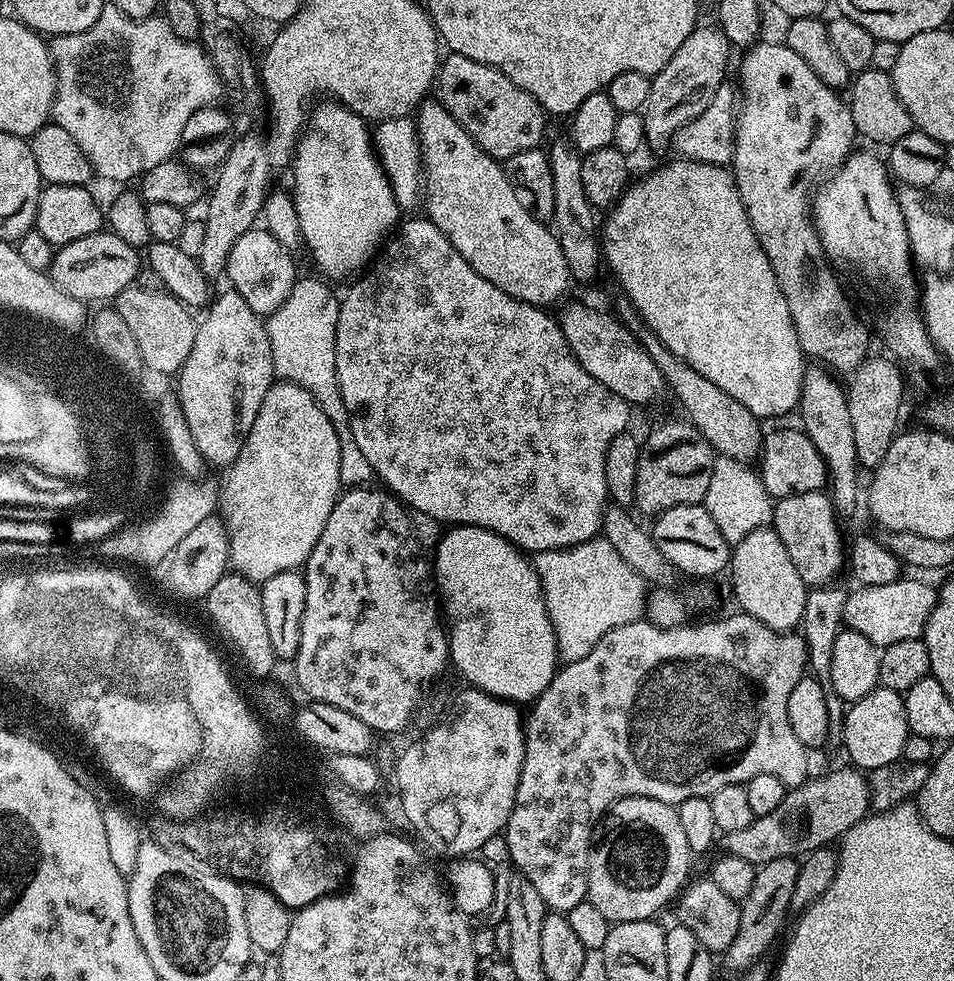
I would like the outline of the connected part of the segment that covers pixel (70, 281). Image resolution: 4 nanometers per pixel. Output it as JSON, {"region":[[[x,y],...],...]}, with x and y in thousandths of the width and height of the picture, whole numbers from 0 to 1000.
{"region":[[[106,234],[82,243],[82,247],[62,250],[55,262],[52,280],[55,286],[73,304],[95,308],[117,308],[130,296],[142,291],[149,272],[148,258],[136,247],[128,247],[124,239]]]}

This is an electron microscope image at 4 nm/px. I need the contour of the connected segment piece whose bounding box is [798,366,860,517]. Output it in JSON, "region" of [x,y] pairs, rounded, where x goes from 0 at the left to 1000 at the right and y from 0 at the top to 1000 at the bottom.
{"region":[[[863,373],[844,374],[843,391],[839,394],[838,424],[841,428],[839,430],[841,438],[853,451],[854,458],[862,464],[867,473],[868,497],[872,507],[872,514],[882,527],[891,525],[899,514],[899,483],[901,483],[901,476],[898,471],[898,455],[895,453],[895,436],[892,433],[889,401],[886,392],[867,375]]]}

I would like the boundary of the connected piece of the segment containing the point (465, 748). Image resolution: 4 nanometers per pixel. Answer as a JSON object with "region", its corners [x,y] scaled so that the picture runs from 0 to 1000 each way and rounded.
{"region":[[[494,699],[485,703],[479,707],[470,731],[455,739],[441,754],[434,755],[415,775],[415,803],[419,806],[425,834],[445,861],[457,864],[462,856],[474,875],[491,875],[502,870],[513,854],[525,851],[531,844],[543,809],[547,773],[551,769],[551,734],[546,723],[536,714],[523,714]]]}

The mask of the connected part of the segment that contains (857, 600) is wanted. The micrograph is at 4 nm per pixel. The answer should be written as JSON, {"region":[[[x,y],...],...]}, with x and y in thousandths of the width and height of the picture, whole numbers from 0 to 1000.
{"region":[[[951,589],[933,593],[933,597],[901,597],[896,601],[898,603],[889,603],[889,613],[885,619],[885,636],[899,646],[912,650],[912,654],[920,659],[965,651],[983,607],[980,598],[976,599],[964,591]]]}

